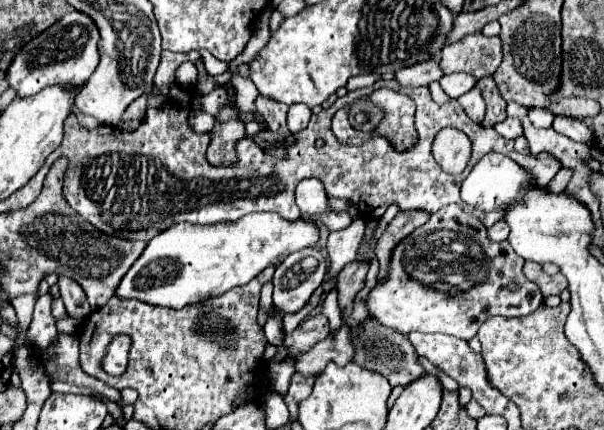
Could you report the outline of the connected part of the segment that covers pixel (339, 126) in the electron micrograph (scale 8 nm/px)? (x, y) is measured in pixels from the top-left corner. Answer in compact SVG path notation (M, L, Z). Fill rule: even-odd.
M340 109L334 119L332 119L332 131L334 135L342 141L342 143L364 143L364 139L368 139L368 133L356 131L350 127L348 123L348 111Z

